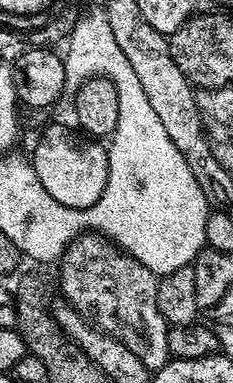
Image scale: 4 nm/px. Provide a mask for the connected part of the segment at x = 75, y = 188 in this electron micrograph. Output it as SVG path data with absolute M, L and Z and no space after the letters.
M46 125L40 131L41 139L31 153L31 161L39 176L39 184L51 192L59 204L76 210L86 210L103 196L103 188L107 188L107 172L109 171L109 150L100 141L94 140L84 133L78 132L72 125Z

